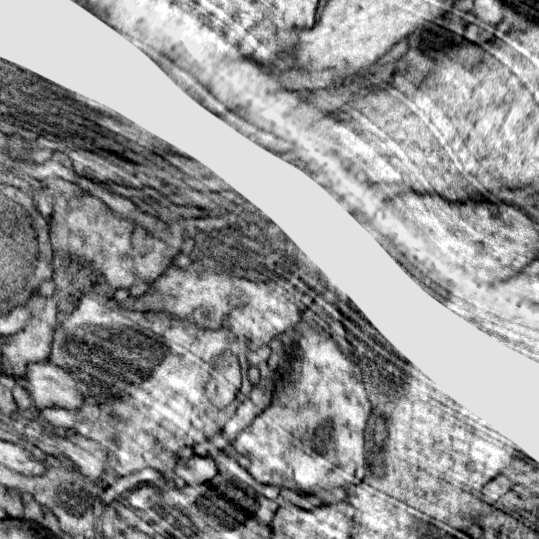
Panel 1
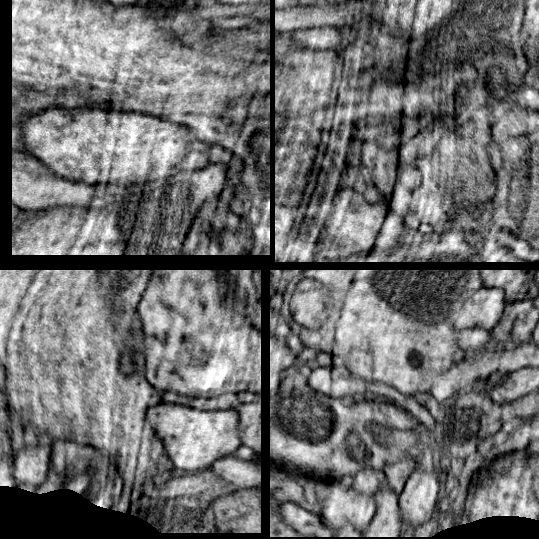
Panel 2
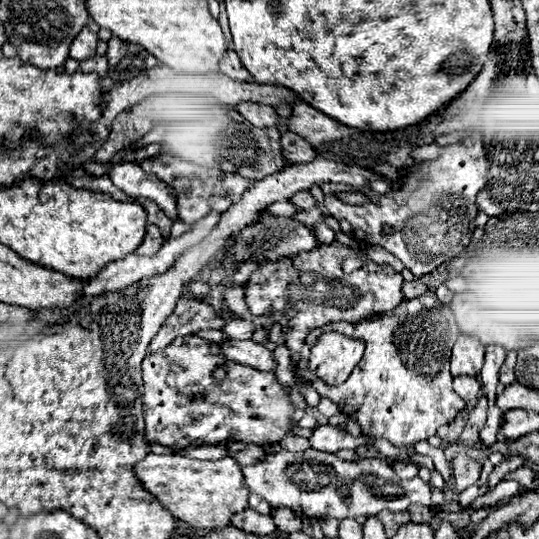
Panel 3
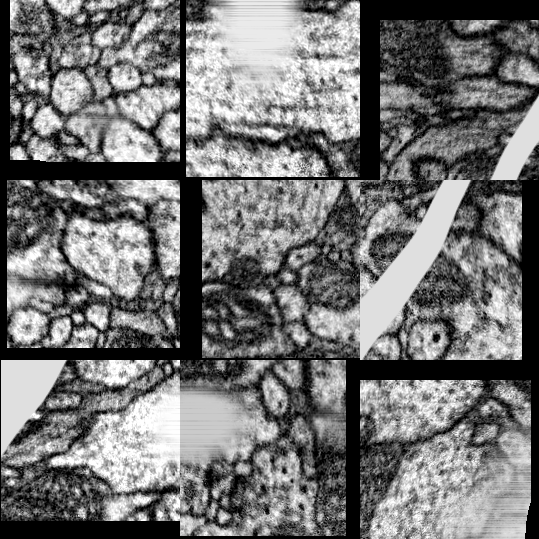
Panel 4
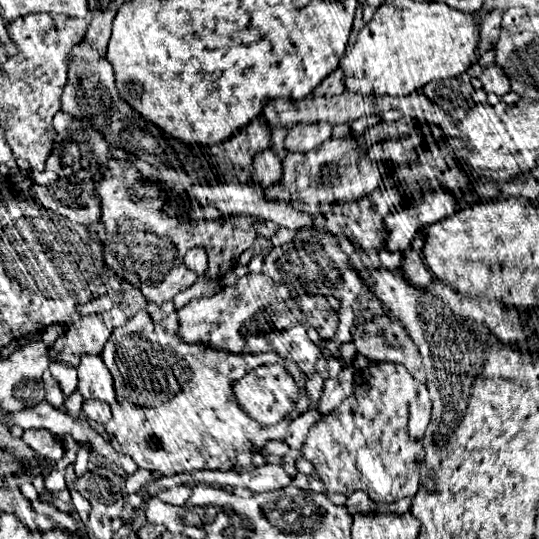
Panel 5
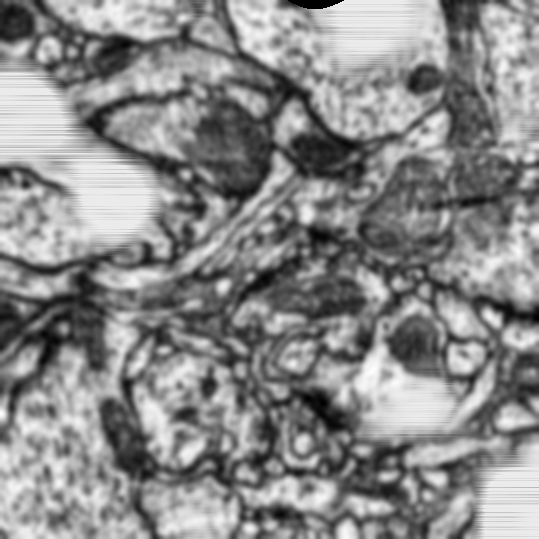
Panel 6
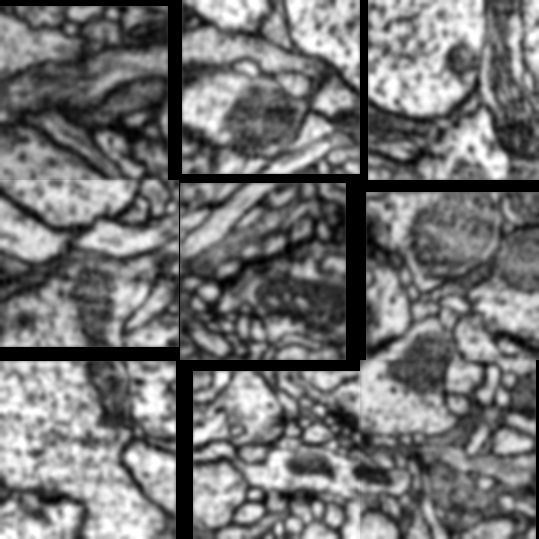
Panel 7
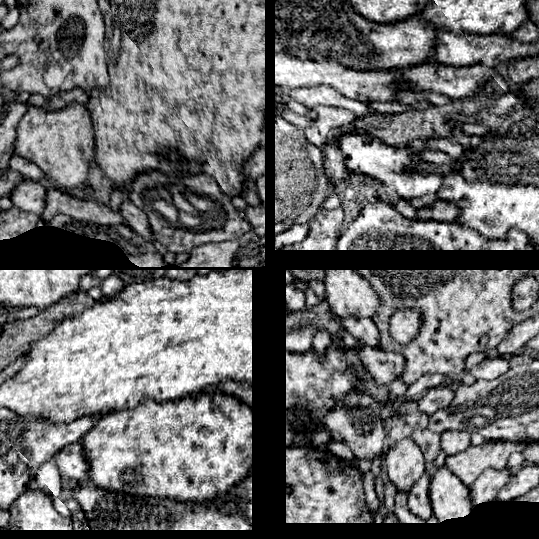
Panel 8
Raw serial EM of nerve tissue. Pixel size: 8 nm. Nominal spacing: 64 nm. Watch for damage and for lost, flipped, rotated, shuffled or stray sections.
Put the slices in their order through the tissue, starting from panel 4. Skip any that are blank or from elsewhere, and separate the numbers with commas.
4, 8, 1, 2, 5, 3, 7, 6

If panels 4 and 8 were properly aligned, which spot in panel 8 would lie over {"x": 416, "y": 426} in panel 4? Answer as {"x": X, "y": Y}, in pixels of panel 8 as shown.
{"x": 183, "y": 483}

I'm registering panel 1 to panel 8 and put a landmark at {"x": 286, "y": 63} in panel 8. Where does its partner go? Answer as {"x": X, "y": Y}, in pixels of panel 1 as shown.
{"x": 20, "y": 141}

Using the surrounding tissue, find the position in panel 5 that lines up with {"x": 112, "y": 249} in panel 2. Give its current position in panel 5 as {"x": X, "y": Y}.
{"x": 483, "y": 385}

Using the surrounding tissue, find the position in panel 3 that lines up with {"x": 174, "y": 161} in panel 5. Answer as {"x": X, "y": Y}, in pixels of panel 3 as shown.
{"x": 414, "y": 142}

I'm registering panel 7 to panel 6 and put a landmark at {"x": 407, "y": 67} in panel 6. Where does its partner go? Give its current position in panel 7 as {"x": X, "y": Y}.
{"x": 440, "y": 48}

